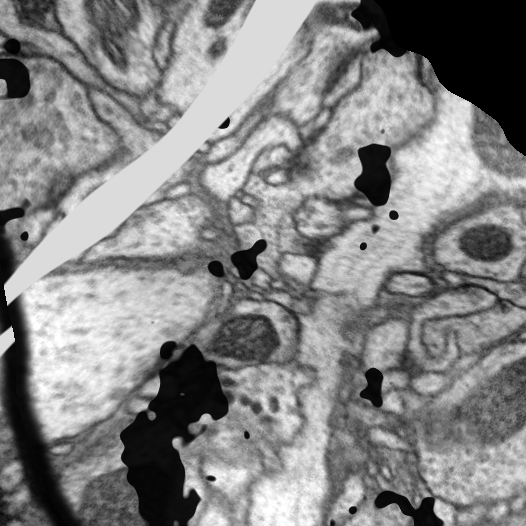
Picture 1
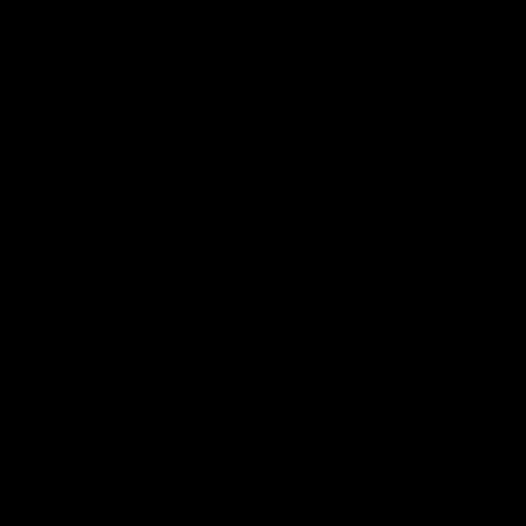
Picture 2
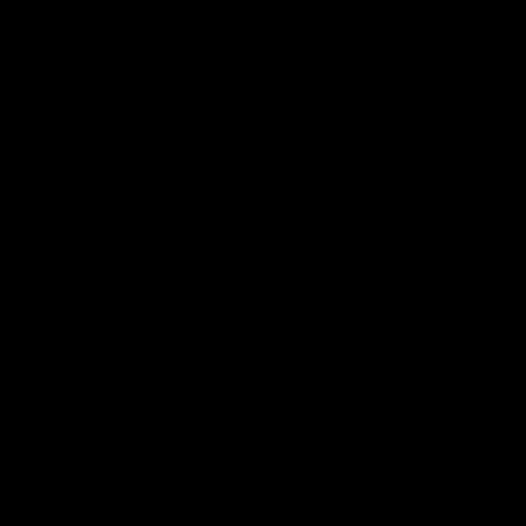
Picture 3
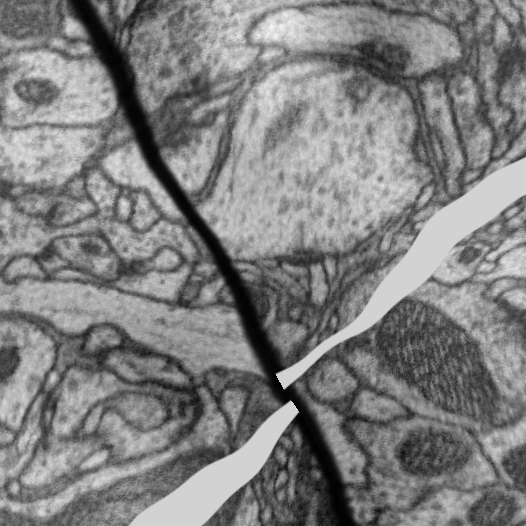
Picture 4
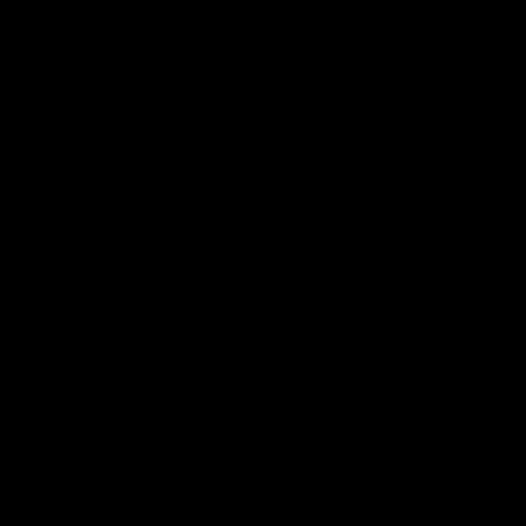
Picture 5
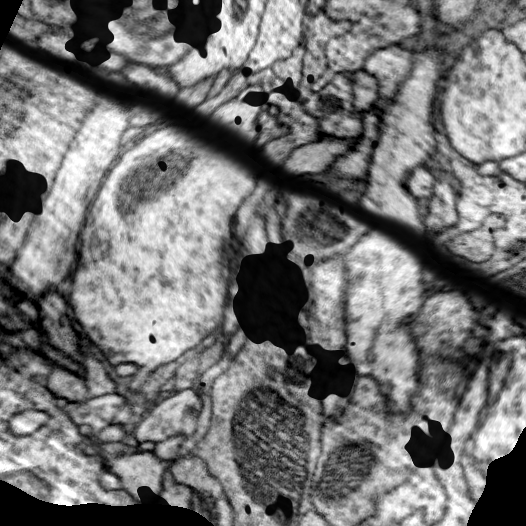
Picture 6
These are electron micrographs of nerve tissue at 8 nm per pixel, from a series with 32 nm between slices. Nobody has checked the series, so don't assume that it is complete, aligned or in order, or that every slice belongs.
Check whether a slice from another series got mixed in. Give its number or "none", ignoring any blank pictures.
none

